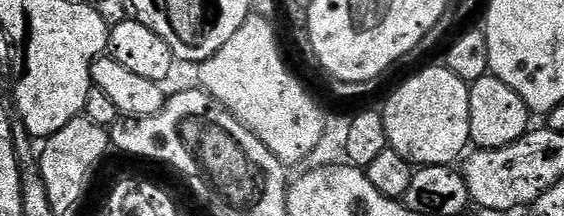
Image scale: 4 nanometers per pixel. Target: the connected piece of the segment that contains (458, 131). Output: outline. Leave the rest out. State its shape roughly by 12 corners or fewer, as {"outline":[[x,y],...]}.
{"outline":[[440,64],[382,106],[390,149],[452,166],[472,141],[469,83]]}

